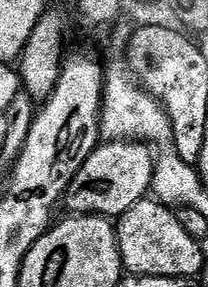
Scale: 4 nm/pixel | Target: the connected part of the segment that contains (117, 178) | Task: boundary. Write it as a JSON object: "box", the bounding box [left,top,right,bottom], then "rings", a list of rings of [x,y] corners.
{"box":[62,141,154,219],"rings":[[[104,141],[97,144],[96,150],[88,156],[86,163],[82,163],[78,175],[74,175],[74,179],[68,184],[68,190],[62,198],[63,208],[68,208],[67,212],[72,215],[119,219],[123,213],[130,211],[130,207],[134,207],[134,203],[149,196],[154,169],[154,153],[147,144],[139,141]]]}

